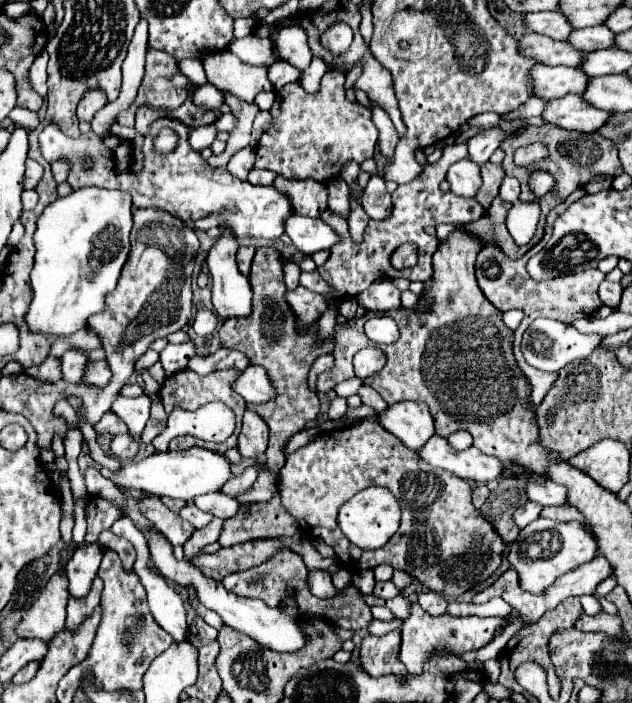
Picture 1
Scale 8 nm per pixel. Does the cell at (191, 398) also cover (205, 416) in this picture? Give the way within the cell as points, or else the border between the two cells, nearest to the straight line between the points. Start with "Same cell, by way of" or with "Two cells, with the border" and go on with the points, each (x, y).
Two cells, with the border (169, 415), (173, 413), (175, 408), (196, 412), (202, 406), (216, 401), (225, 403), (232, 411)

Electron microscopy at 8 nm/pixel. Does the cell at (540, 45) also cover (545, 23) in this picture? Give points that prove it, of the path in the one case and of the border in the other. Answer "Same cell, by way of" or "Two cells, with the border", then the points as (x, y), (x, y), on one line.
Two cells, with the border (528, 33), (542, 34), (548, 36), (549, 38), (554, 38), (556, 41), (568, 41)

